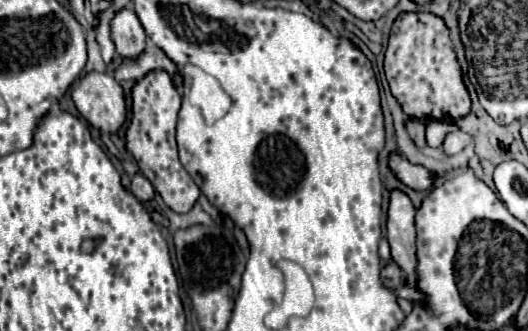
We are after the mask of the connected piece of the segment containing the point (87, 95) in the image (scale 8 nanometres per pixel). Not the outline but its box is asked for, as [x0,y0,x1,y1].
[71,71,125,133]

